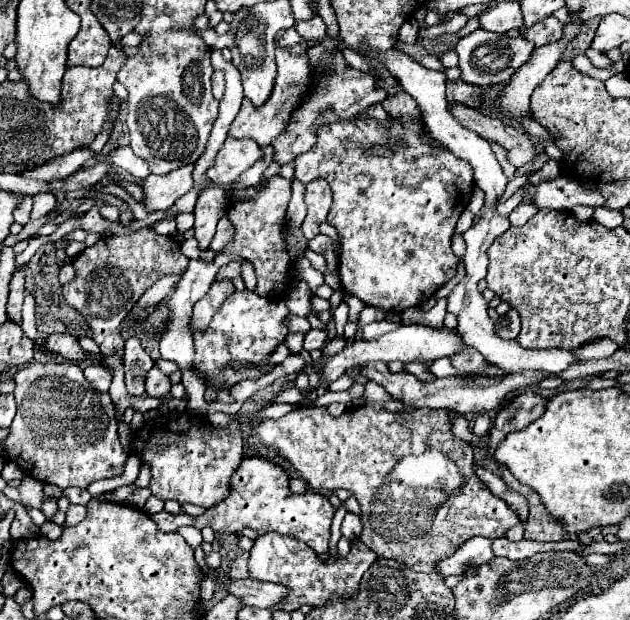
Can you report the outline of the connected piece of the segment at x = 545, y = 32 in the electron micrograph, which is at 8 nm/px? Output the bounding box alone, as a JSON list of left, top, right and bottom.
[522,17,564,47]

